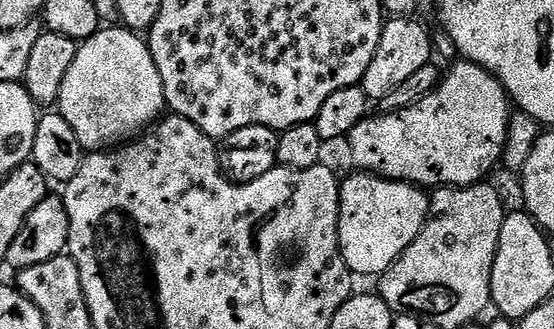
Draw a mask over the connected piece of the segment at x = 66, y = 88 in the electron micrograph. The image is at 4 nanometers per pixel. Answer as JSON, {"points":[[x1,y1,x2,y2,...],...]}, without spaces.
{"points":[[123,26,101,27,100,31,77,47,66,82,62,82,58,101,60,115,70,122,70,126,74,126,74,134,78,134,78,142,85,150,100,150,105,146,120,146,131,141,137,134,155,125,165,108,162,78,158,75,158,66,154,66,145,37,129,32]]}

